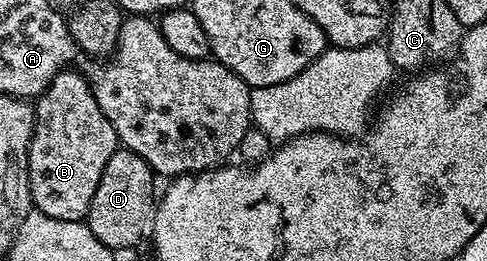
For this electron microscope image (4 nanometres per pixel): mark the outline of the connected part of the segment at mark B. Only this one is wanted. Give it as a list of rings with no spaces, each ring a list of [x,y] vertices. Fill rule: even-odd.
[[[67,68],[61,71],[52,81],[50,86],[43,94],[38,95],[36,99],[36,109],[34,111],[34,135],[30,141],[30,200],[33,209],[39,210],[44,216],[52,216],[56,220],[72,220],[73,222],[83,221],[86,213],[90,211],[90,201],[92,196],[96,196],[96,184],[100,184],[100,176],[104,172],[104,164],[108,164],[108,160],[119,149],[120,143],[116,132],[112,128],[112,124],[108,124],[108,116],[104,116],[104,112],[100,112],[100,104],[96,104],[96,96],[92,92],[89,82],[86,81],[85,73],[79,72],[77,69]]]

